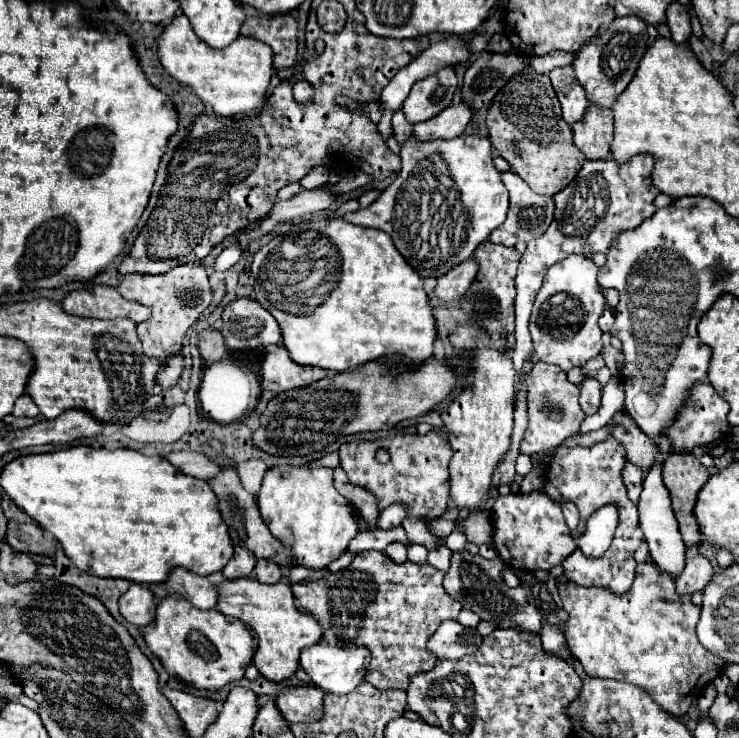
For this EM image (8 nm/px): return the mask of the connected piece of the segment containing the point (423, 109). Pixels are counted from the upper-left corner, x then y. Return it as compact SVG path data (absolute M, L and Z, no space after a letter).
M443 66L431 76L419 80L411 88L407 102L403 104L403 112L407 120L411 124L417 124L433 118L451 104L455 88L457 88L455 66Z

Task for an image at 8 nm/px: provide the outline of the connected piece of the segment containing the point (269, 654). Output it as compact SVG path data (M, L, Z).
M233 578L217 584L217 610L239 618L247 624L259 638L259 646L253 658L257 670L271 680L285 680L295 674L299 668L299 652L305 646L319 642L321 626L311 614L305 614L297 608L295 596L287 582L263 584L255 578Z

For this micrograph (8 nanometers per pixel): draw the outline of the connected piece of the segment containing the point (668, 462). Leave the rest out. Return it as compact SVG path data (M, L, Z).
M667 454L663 462L663 482L671 492L673 512L687 546L697 546L701 542L693 506L695 494L701 490L707 478L709 470L693 454Z

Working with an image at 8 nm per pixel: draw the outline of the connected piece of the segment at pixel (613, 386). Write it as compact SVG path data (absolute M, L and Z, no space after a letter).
M613 376L603 386L603 400L601 400L599 412L593 416L587 416L583 420L579 432L591 432L591 430L605 426L611 420L611 416L621 408L623 408L623 380L619 376Z

